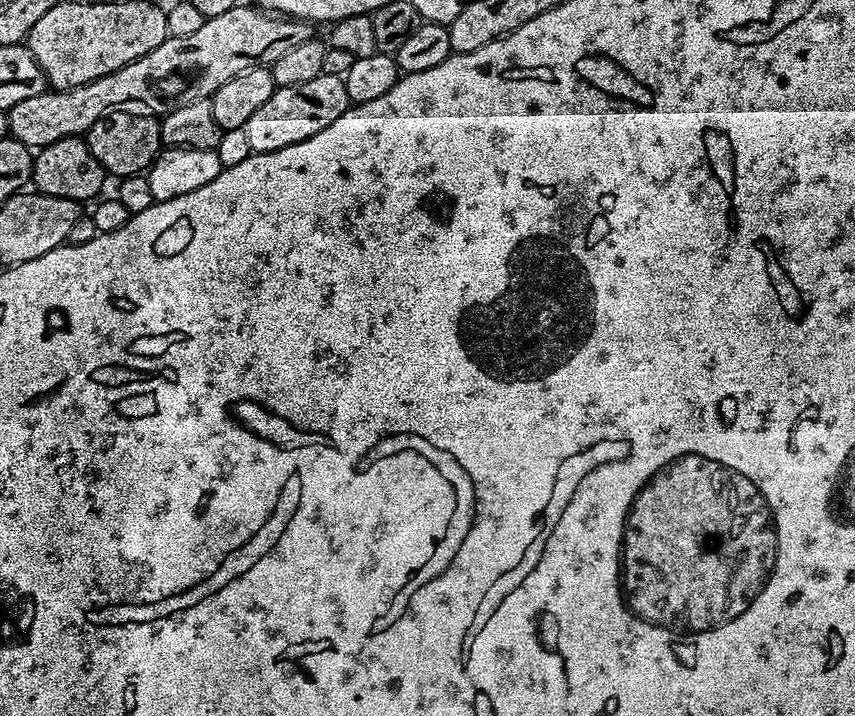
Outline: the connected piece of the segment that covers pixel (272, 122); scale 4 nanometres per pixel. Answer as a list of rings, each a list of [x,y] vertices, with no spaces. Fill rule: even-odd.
[[[322,74],[318,78],[310,78],[310,82],[302,82],[302,86],[277,88],[261,108],[250,114],[243,128],[253,152],[277,152],[318,134],[318,130],[326,130],[334,118],[342,118],[349,106],[343,79]]]

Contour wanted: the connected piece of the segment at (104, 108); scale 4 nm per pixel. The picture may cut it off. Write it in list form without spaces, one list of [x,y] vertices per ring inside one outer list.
[[[237,6],[226,10],[226,14],[218,14],[218,18],[205,20],[198,30],[198,34],[190,34],[186,38],[169,36],[150,54],[114,70],[114,74],[106,74],[89,84],[83,84],[77,88],[67,90],[46,90],[42,94],[34,94],[34,98],[25,98],[23,102],[18,102],[13,108],[7,109],[8,130],[11,139],[22,142],[30,150],[39,150],[58,142],[67,136],[83,137],[94,122],[109,110],[119,109],[121,106],[128,106],[131,100],[137,100],[140,104],[145,104],[147,111],[152,114],[163,114],[172,112],[178,106],[186,102],[194,102],[210,98],[222,82],[230,82],[234,74],[242,74],[242,70],[250,70],[250,66],[263,64],[270,66],[286,54],[293,46],[299,46],[301,42],[313,39],[313,25],[307,20],[295,20],[292,16],[282,16],[265,12],[259,6],[253,8],[243,8]]]

